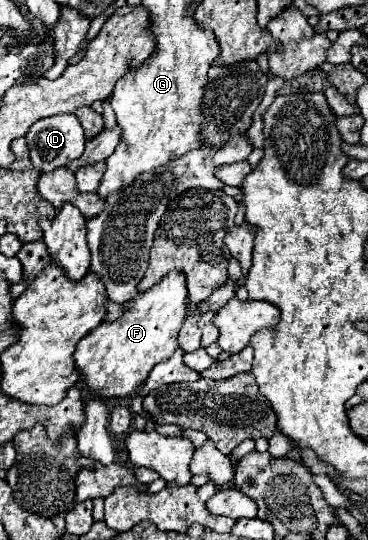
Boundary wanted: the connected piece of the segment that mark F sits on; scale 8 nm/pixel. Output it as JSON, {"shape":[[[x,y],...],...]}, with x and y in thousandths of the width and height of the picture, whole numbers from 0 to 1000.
{"shape":[[[492,502],[454,506],[421,531],[334,561],[334,583],[307,598],[274,598],[220,628],[204,646],[204,669],[242,724],[264,735],[345,735],[394,702],[410,683],[459,665],[486,643],[481,617],[508,587],[508,520]]]}

